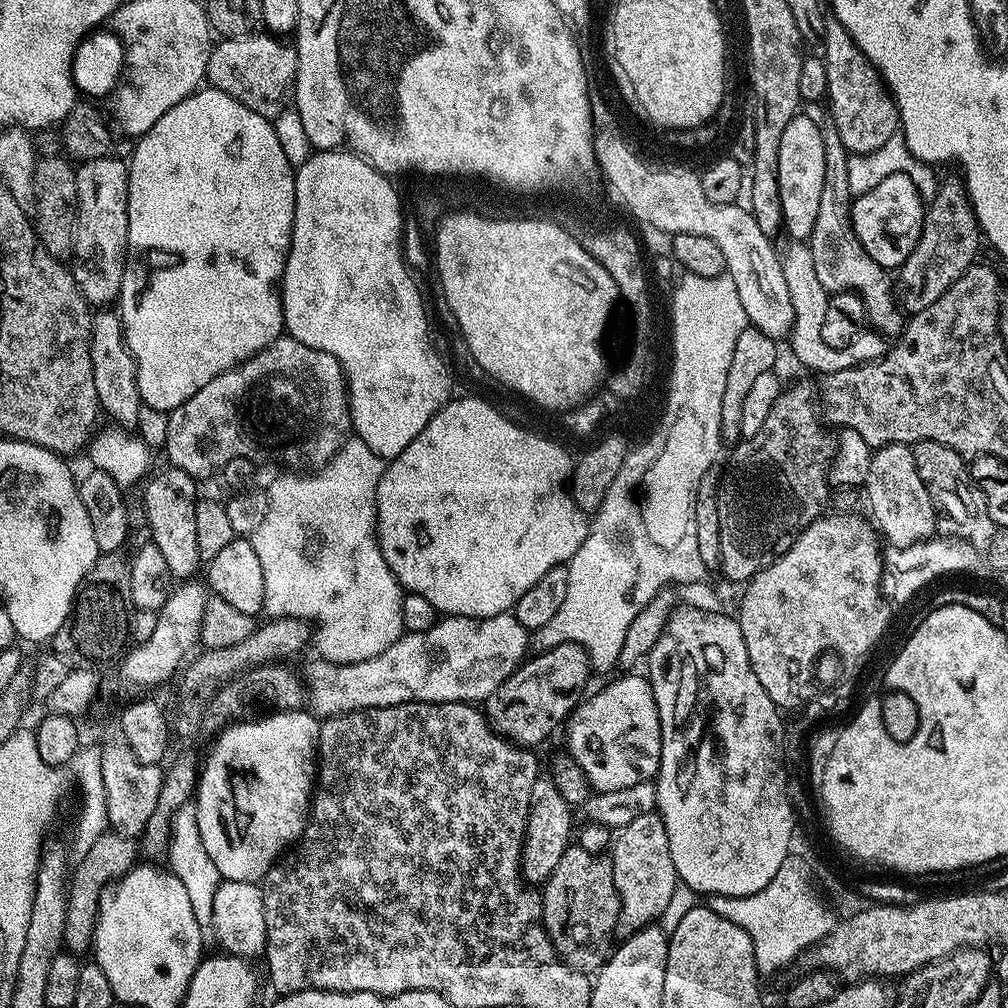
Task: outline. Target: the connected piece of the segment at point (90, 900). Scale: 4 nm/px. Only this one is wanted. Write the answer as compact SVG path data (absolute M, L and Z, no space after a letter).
M106 830L94 842L94 846L90 846L90 850L86 850L79 857L80 861L74 864L70 872L68 885L68 909L66 910L66 932L64 934L64 948L73 954L87 953L92 946L92 935L96 929L96 915L100 909L100 896L104 892L107 885L115 884L121 876L125 876L129 870L137 863L138 844L133 837L121 836L119 832Z

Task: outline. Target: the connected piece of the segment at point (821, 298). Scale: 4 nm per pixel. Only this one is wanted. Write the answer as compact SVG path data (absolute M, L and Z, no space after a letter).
M788 242L784 252L782 248L782 274L786 274L786 287L790 290L790 302L794 304L794 322L790 333L792 352L796 360L804 368L809 368L815 374L827 374L853 368L859 364L868 364L871 360L880 360L887 354L889 341L875 330L861 332L850 346L835 348L826 346L826 338L822 338L822 314L826 314L829 292L818 282L818 273L814 270L814 258L807 243Z

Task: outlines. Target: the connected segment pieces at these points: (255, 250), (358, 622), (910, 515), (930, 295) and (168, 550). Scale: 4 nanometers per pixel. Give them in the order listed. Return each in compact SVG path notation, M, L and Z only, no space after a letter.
M211 86L201 87L178 106L166 110L148 133L135 141L128 164L128 261L124 263L122 290L118 301L120 324L124 327L124 342L136 359L136 381L141 401L156 412L167 414L182 406L206 382L214 382L218 374L236 367L261 352L284 332L284 312L280 308L278 285L284 275L286 258L292 245L294 206L296 205L296 174L278 142L276 125L254 110L246 110L242 102L222 94Z
M355 438L345 440L342 447L336 451L335 458L328 461L327 464L321 464L307 474L280 475L272 488L267 491L268 509L266 510L266 518L262 518L262 526L258 526L258 530L252 533L250 537L254 546L254 554L258 554L258 562L262 562L262 578L266 578L264 612L272 618L293 616L294 619L315 622L314 648L316 644L317 650L320 651L317 653L330 663L342 665L362 662L364 659L372 659L376 655L382 654L404 632L402 602L400 601L402 589L396 580L396 575L390 570L390 566L386 566L386 558L382 558L380 543L376 541L376 491L385 467L386 462L384 459L378 454L374 454L374 450L370 450L370 446L366 446L366 442Z
M887 444L884 448L875 449L870 462L870 474L863 487L868 491L868 496L866 492L867 507L868 504L872 507L873 517L871 516L871 519L878 529L879 535L891 547L905 548L923 540L933 539L937 535L936 516L938 517L938 509L930 498L930 490L926 490L926 482L922 482L922 478L918 478L918 466L914 466L914 454L909 445Z
M959 179L948 180L939 185L936 196L927 205L924 213L924 229L918 238L918 246L906 258L906 262L898 269L898 284L905 288L902 308L905 313L915 314L922 311L930 302L938 302L946 290L972 264L977 263L976 251L982 245L982 233L976 215L972 212L972 204Z
M171 466L157 471L143 485L151 543L158 546L158 551L163 554L166 563L170 565L173 577L176 578L195 577L192 575L199 568L201 571L202 568L202 561L198 554L196 524L194 523L194 510L198 499L196 488L198 488L197 481L193 480L190 474L186 474L186 470L178 470Z

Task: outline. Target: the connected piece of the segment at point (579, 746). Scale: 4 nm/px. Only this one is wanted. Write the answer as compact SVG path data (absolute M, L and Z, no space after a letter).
M620 674L592 697L581 699L566 721L567 755L582 766L589 785L597 793L625 789L651 781L660 768L662 730L654 690L647 675Z

